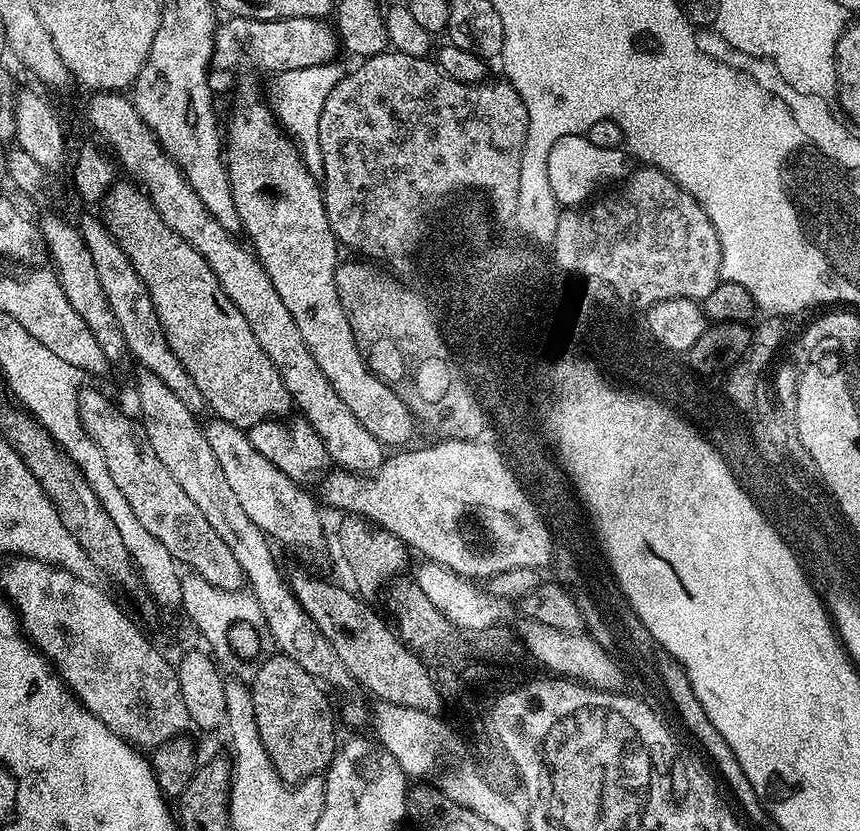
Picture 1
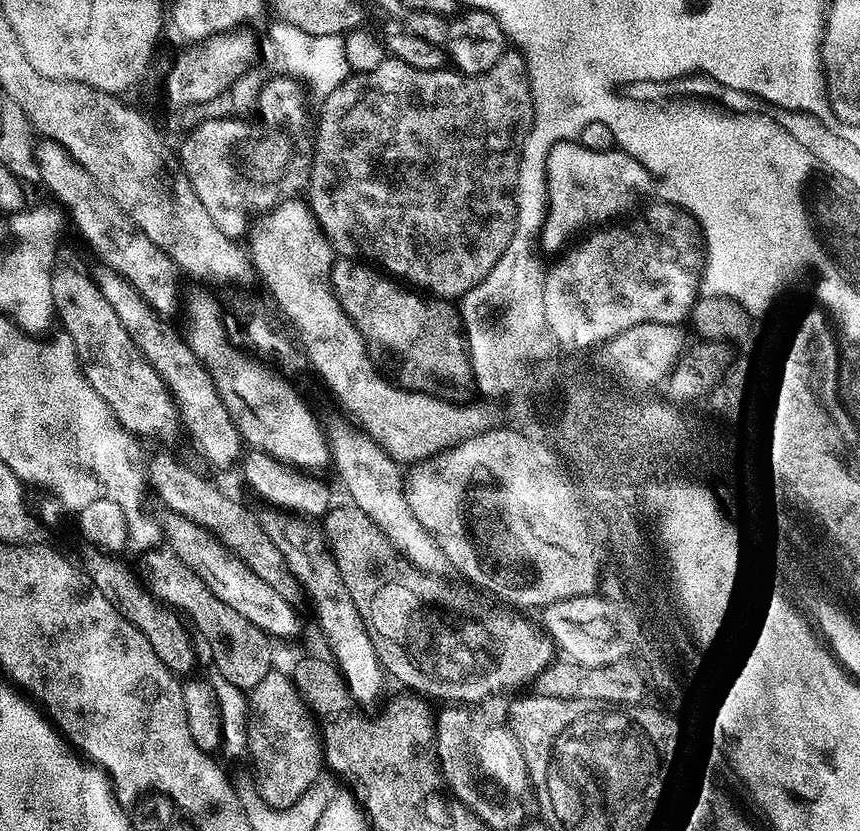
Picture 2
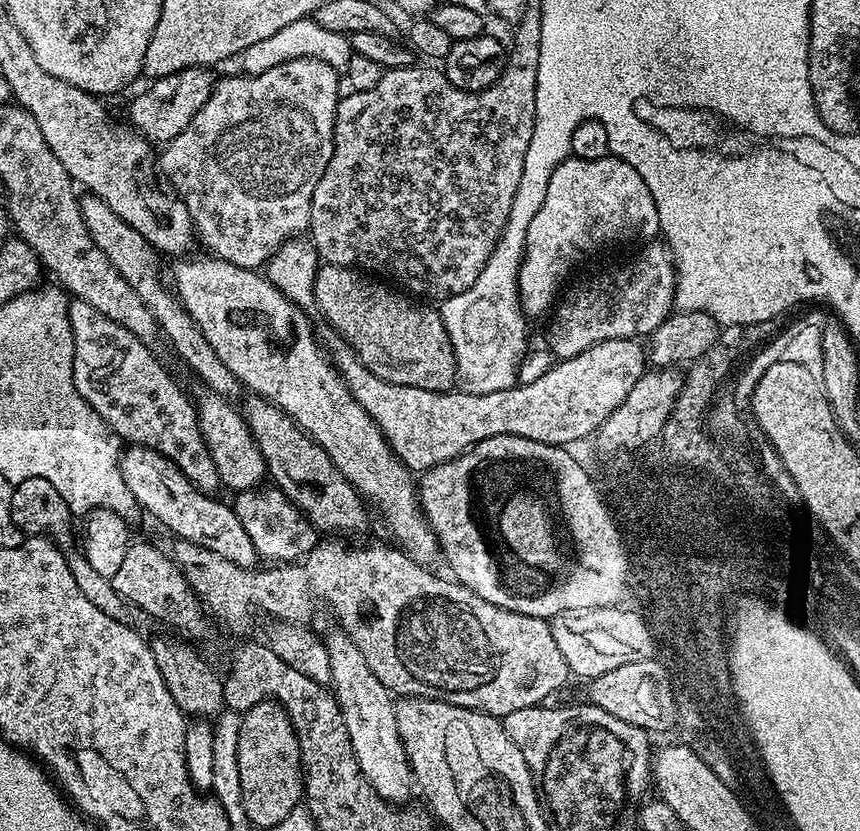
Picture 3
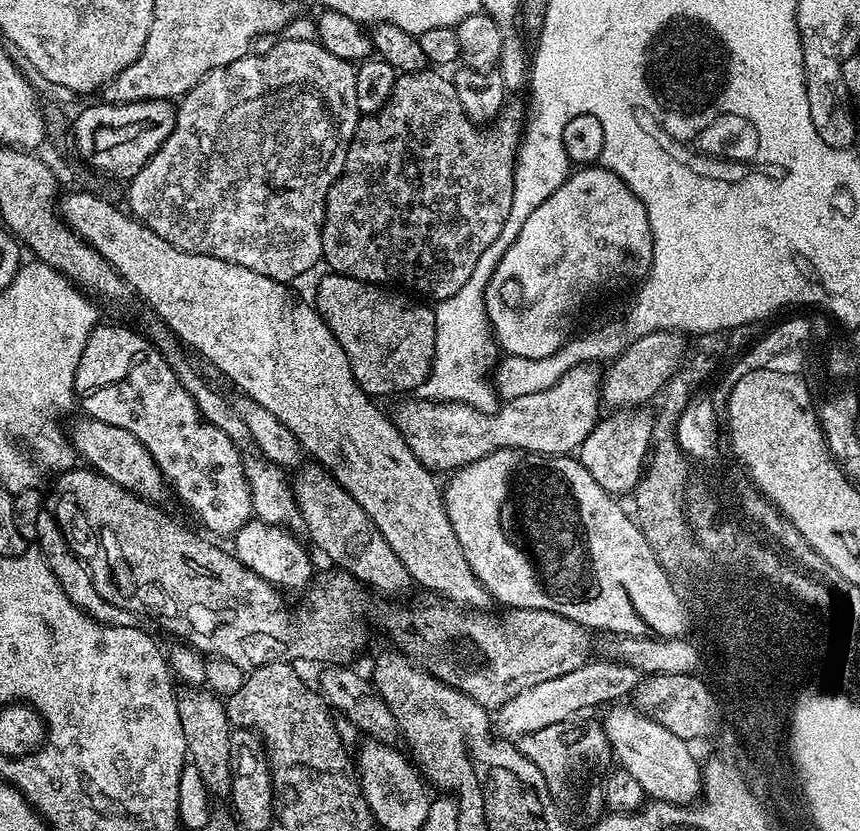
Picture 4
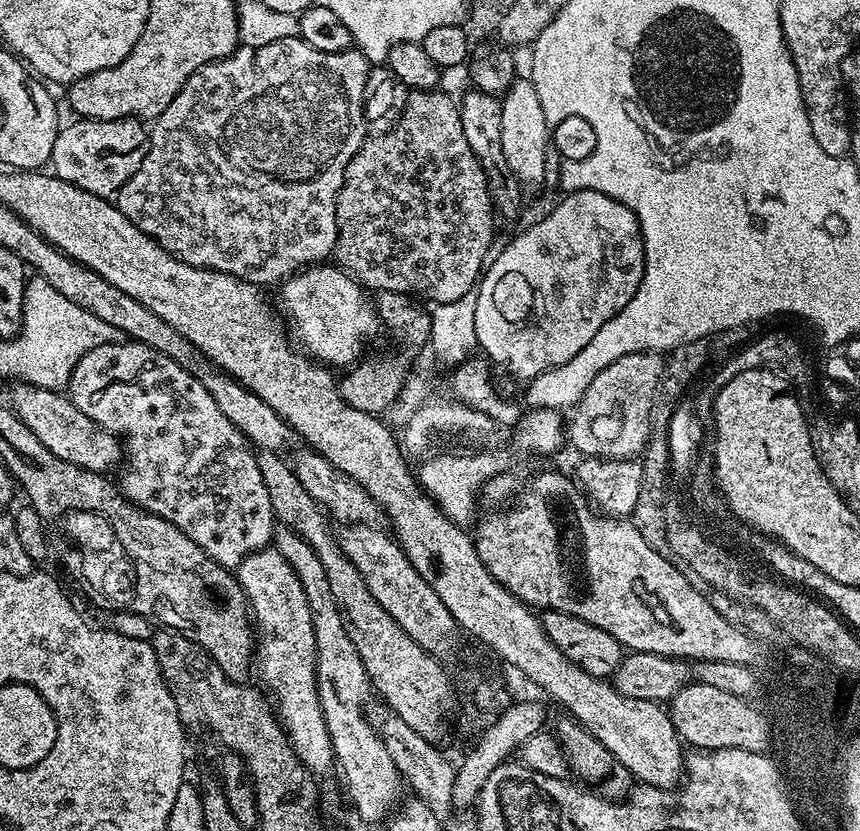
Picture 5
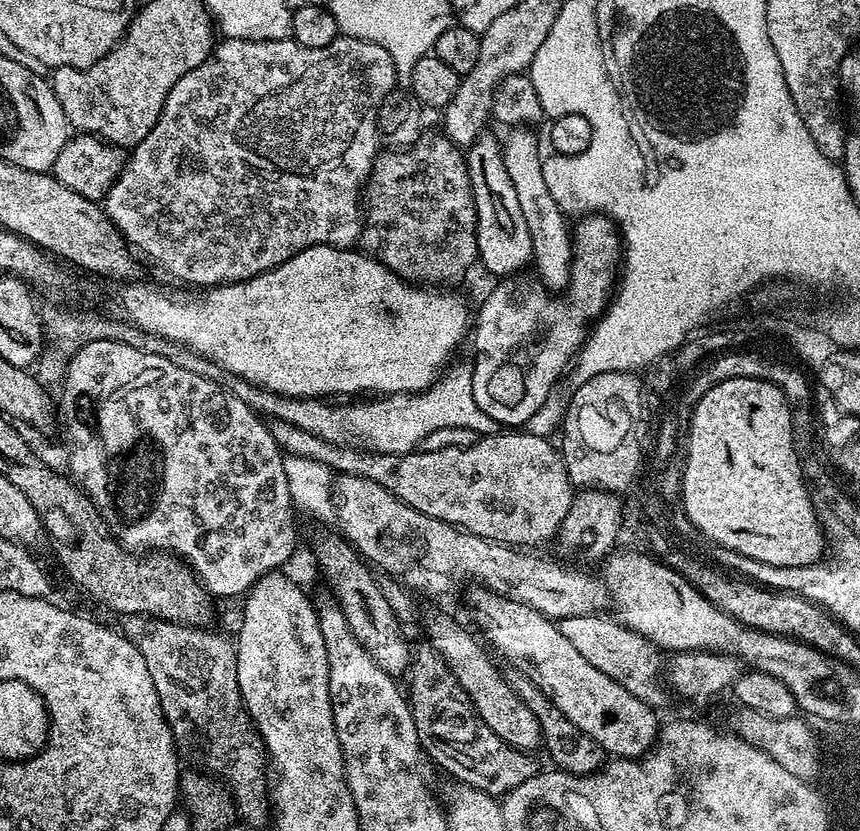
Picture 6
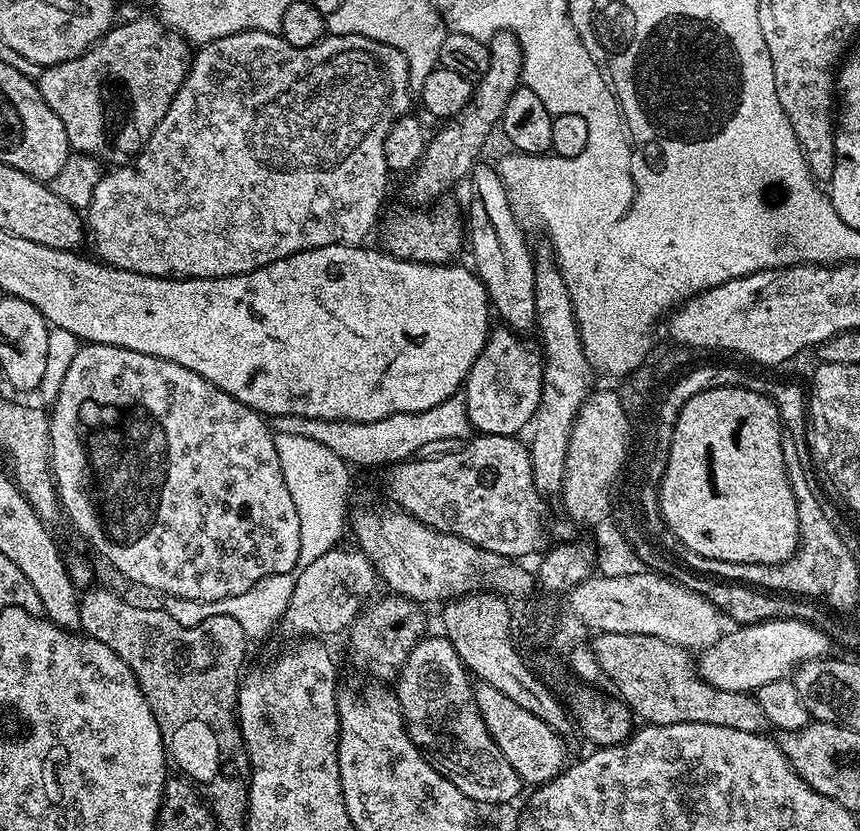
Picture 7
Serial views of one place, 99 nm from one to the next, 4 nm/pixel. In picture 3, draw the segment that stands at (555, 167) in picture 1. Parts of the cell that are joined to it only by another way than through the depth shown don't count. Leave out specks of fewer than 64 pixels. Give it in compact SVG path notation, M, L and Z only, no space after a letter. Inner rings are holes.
M611 154L597 160L563 160L554 174L550 174L546 202L542 202L542 210L534 214L534 222L530 222L530 230L526 230L524 260L520 263L516 279L525 317L551 313L558 293L565 287L564 279L587 256L619 240L648 242L660 235L660 219L654 198L650 198L650 189L646 182L642 182L642 174L638 174L634 166Z

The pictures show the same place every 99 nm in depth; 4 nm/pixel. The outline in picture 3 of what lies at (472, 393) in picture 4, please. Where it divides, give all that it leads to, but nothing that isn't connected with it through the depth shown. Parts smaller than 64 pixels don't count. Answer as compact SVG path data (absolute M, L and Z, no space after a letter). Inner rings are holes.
M560 116L534 118L534 134L530 138L530 150L526 150L523 178L522 182L518 182L518 194L514 194L514 206L510 206L506 230L482 266L482 274L474 278L474 286L470 286L470 290L462 290L462 294L454 294L439 305L440 317L452 343L454 372L459 383L460 380L464 383L461 384L463 391L481 396L494 394L498 390L510 390L518 383L519 367L530 351L529 321L520 306L520 287L516 285L518 274L514 274L514 270L520 270L518 256L524 256L526 230L530 230L528 184L544 184L544 176L554 174L556 167L569 159L574 126L582 121L580 116L564 116L564 120L560 120Z

